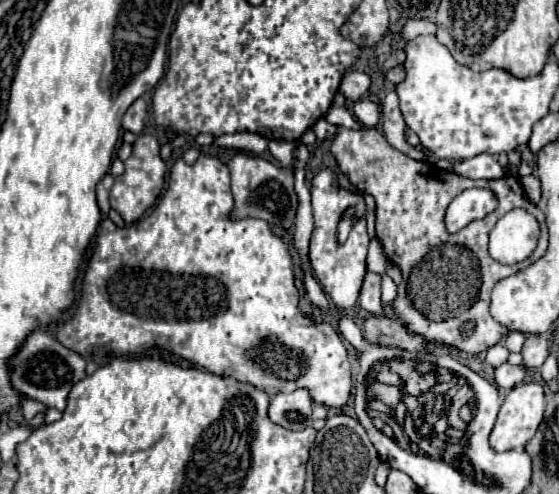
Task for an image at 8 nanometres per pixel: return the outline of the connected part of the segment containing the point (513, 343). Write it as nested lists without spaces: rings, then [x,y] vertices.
[[[510,331],[502,343],[504,343],[504,347],[506,347],[508,351],[512,351],[512,353],[520,353],[520,351],[522,351],[522,343],[524,343],[524,339],[526,339],[526,337],[524,337],[520,331]]]

